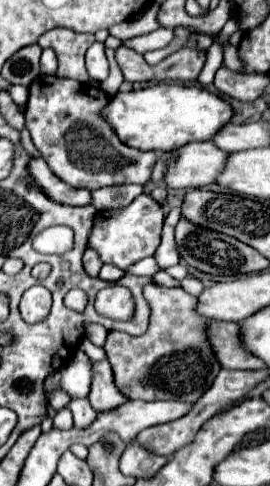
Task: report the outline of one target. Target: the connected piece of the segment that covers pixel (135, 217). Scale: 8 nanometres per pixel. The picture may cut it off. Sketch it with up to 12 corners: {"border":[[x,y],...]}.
{"border":[[162,207],[98,211],[88,247],[126,271],[160,245]]}

